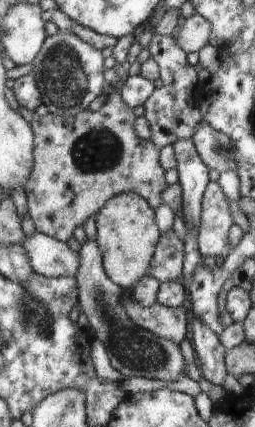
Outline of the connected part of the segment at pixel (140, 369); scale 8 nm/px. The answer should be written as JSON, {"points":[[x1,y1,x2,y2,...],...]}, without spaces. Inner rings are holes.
{"points":[[89,239,81,246,75,281,79,283,79,312,87,316,88,327,95,331,94,340,105,345,113,369,126,377,158,379,163,382,185,375,187,363,183,359,180,345,144,330,127,315,122,301,125,296,123,288,113,283,105,273,102,253,95,240]]}

